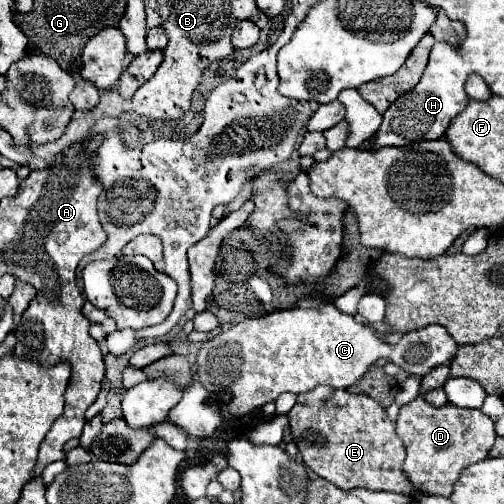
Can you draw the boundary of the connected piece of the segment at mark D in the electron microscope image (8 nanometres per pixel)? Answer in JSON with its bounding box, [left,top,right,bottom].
[396,396,496,498]

